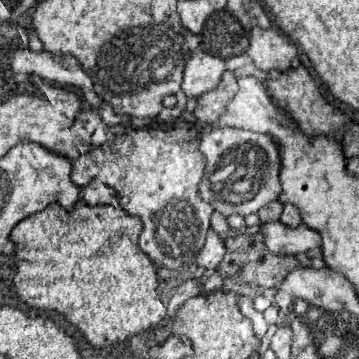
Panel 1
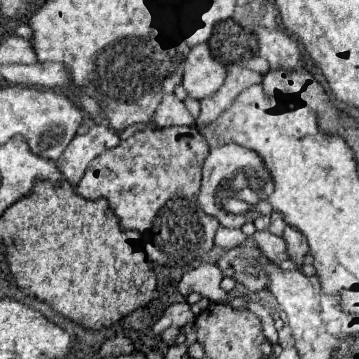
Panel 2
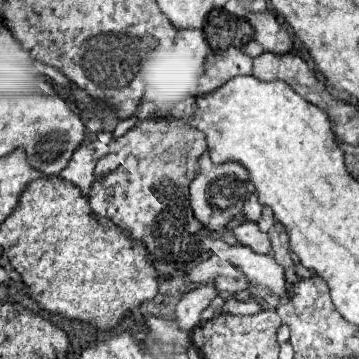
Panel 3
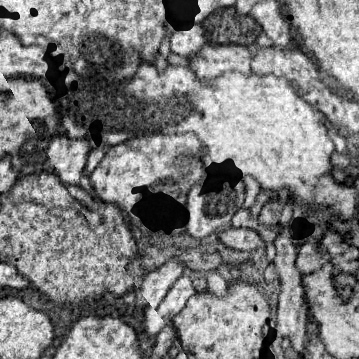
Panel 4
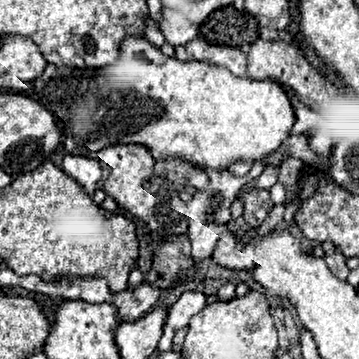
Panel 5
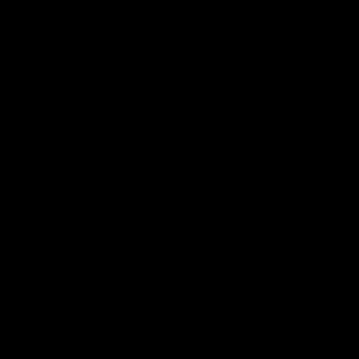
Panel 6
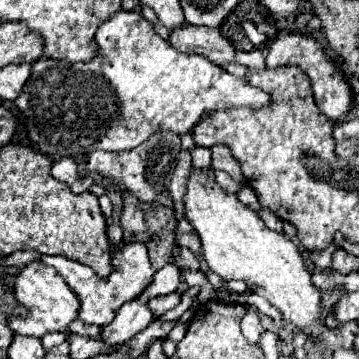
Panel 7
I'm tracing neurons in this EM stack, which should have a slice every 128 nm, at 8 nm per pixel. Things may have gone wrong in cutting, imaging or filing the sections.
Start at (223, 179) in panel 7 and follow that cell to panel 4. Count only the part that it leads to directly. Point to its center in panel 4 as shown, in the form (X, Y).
(210, 207)

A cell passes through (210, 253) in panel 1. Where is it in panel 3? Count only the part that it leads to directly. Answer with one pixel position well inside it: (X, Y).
(189, 311)

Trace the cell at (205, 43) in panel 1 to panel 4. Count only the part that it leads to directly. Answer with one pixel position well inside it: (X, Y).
(226, 27)

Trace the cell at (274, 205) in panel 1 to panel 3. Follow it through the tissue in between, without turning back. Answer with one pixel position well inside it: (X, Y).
(267, 221)

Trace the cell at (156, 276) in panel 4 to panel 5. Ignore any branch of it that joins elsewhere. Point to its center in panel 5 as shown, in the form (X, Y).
(136, 340)

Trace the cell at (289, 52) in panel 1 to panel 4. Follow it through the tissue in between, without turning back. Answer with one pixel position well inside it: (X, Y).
(268, 14)

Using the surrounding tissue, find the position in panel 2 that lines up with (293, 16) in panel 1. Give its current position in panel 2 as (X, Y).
(299, 26)

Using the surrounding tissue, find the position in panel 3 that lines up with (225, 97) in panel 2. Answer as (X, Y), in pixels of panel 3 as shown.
(217, 89)

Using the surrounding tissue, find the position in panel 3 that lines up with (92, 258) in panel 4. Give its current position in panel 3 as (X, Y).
(95, 259)

